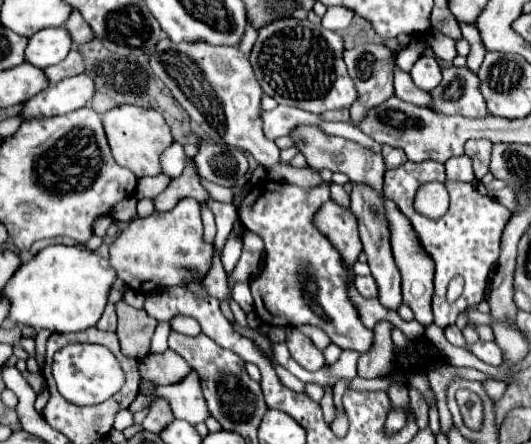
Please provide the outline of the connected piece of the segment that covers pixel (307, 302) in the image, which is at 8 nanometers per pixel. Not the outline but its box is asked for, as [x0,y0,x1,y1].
[239,179,373,353]

